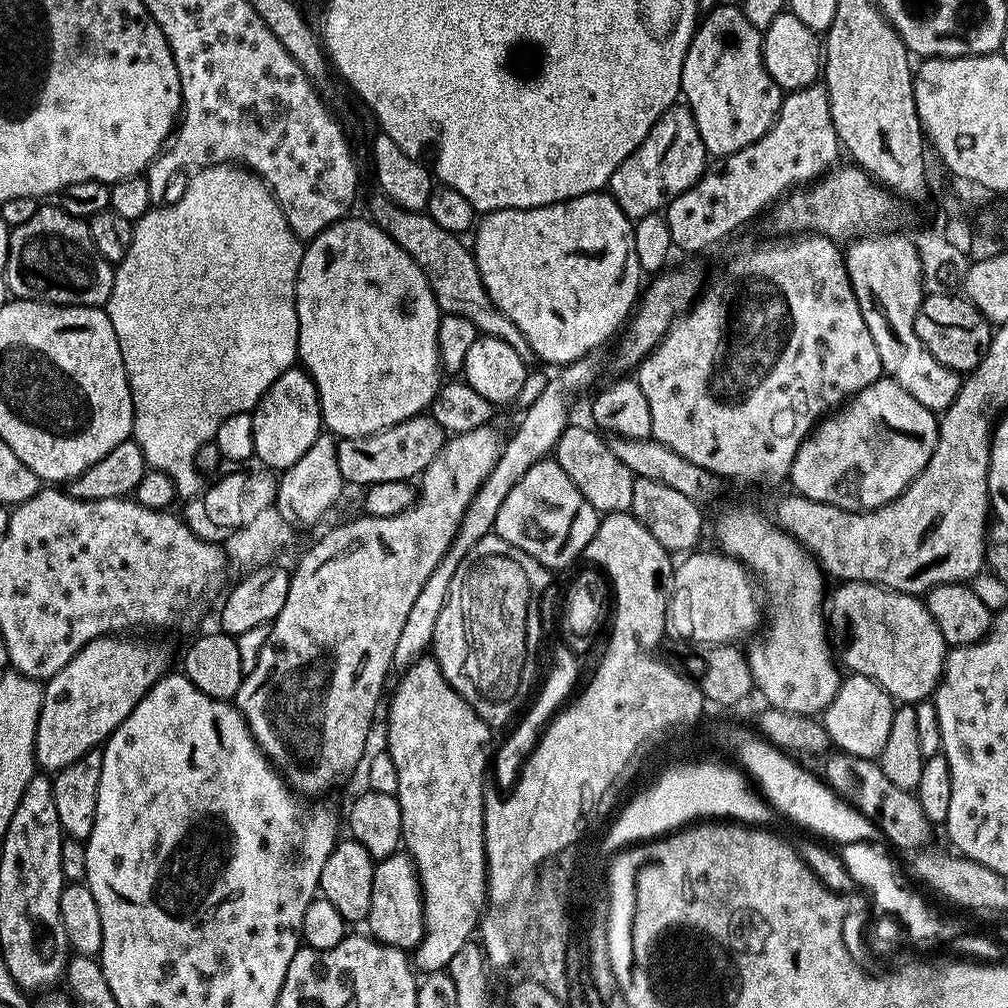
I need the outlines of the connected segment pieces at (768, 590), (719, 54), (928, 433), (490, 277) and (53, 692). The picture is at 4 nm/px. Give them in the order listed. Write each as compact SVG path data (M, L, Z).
M756 508L726 509L716 520L716 540L720 543L717 544L719 551L725 556L733 556L752 573L766 601L766 623L762 628L764 641L753 639L751 641L753 644L747 645L746 648L755 691L761 692L769 700L767 703L778 711L811 718L823 713L838 694L842 681L842 672L838 667L834 648L828 645L830 624L826 619L826 592L824 596L826 573L824 569L795 538L782 531L771 515L763 516Z
M721 3L719 6L711 9L707 13L708 16L699 21L698 27L695 32L691 33L688 42L688 52L686 58L680 65L680 91L682 93L683 103L688 105L688 109L694 114L694 122L698 122L698 132L702 134L702 142L704 148L712 158L723 158L734 154L738 150L742 150L746 146L750 146L750 142L758 142L758 138L762 138L762 134L766 134L770 130L770 126L776 124L776 119L780 113L780 107L785 98L785 93L774 82L774 78L770 78L770 74L764 65L764 37L761 29L750 26L750 22L746 19L743 7L732 4Z
M891 378L875 380L839 410L827 415L802 442L792 463L790 484L814 502L863 512L898 498L930 462L938 416Z
M607 191L541 208L500 208L479 217L475 236L476 265L490 298L526 334L526 342L530 342L530 350L541 365L569 364L595 353L599 344L621 331L638 303L642 273L638 254L634 254L634 224Z
M113 634L91 640L43 685L44 701L36 731L37 769L55 774L70 766L70 762L78 762L82 754L99 749L113 730L127 718L130 710L134 710L134 706L138 706L144 695L169 671L168 652L162 645L143 644L140 640L128 639L132 638L124 634Z

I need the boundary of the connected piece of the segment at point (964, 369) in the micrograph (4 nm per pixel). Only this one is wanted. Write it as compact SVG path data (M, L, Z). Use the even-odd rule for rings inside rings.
M925 295L913 322L914 330L923 346L942 364L959 374L967 374L978 366L978 362L990 350L993 325L963 295Z

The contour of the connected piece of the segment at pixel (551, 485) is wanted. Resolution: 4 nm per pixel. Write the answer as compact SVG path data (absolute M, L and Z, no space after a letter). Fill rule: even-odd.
M545 458L530 466L530 470L522 474L522 482L510 490L498 510L494 532L545 568L555 570L577 563L590 538L594 538L601 519L601 513L582 498L578 486L566 478L566 470L558 466L556 459Z

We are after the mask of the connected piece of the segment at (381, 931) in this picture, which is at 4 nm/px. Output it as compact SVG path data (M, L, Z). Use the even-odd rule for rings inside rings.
M397 850L386 859L376 861L366 927L367 935L372 939L405 950L414 950L424 937L424 895L420 892L420 879L407 851Z

